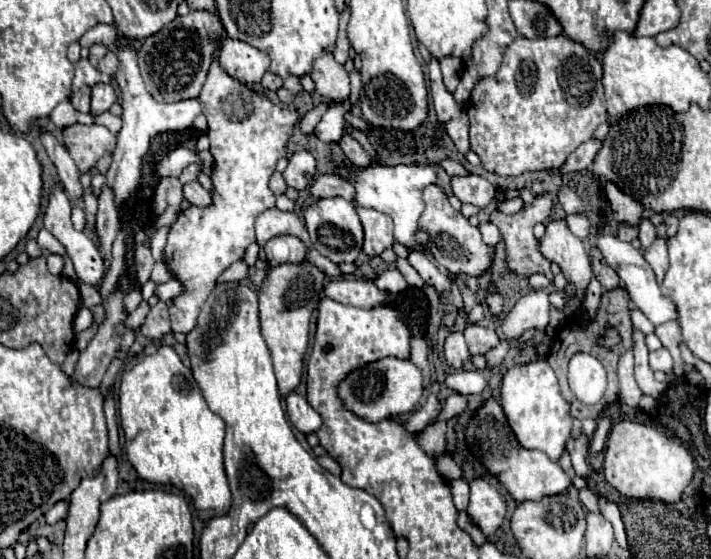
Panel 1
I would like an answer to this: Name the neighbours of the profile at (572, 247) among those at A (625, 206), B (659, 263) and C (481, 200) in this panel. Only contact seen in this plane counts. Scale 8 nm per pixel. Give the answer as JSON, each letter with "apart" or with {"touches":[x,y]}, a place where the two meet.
{"A":"apart","B":"apart","C":"apart"}

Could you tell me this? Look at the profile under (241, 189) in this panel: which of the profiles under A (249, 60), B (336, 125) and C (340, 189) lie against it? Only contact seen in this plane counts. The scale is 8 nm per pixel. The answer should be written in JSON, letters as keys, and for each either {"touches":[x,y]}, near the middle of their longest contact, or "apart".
{"A":{"touches":[229,73]},"B":"apart","C":"apart"}

